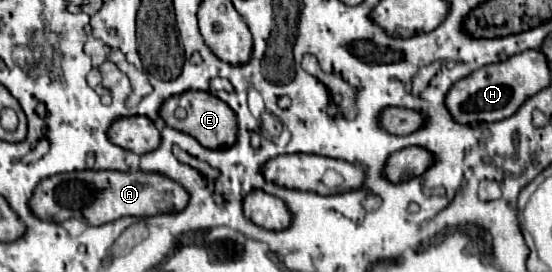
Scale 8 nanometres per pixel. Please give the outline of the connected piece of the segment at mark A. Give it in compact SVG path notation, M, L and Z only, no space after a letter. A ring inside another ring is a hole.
M72 171L60 173L44 179L30 201L32 211L40 219L66 221L68 217L82 219L88 225L104 225L120 217L152 217L158 213L156 201L174 201L178 211L188 205L188 191L174 179L162 173L144 173L144 171Z

